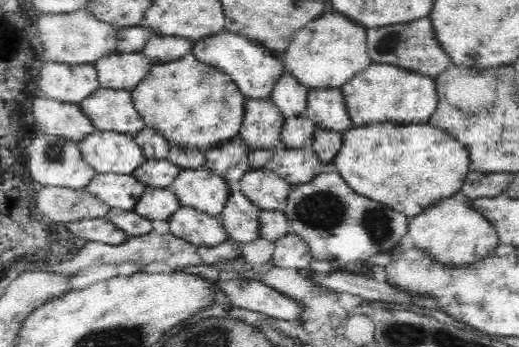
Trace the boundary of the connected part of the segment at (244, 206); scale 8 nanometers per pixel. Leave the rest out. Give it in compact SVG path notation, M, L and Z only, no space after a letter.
M240 184L229 187L229 197L219 219L229 236L241 243L258 239L260 207L251 203L242 192Z

